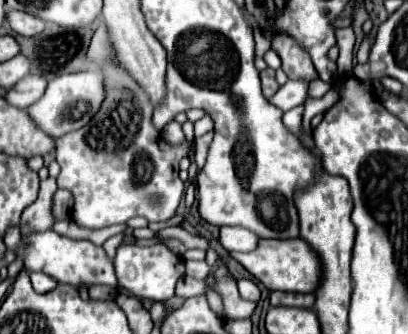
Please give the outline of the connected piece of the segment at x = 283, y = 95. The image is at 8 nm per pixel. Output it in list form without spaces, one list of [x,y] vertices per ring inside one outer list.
[[[300,79],[300,81],[288,81],[286,85],[282,85],[270,101],[276,107],[280,107],[282,111],[290,111],[290,109],[302,105],[306,99],[308,99],[308,83],[304,83],[304,79]]]

